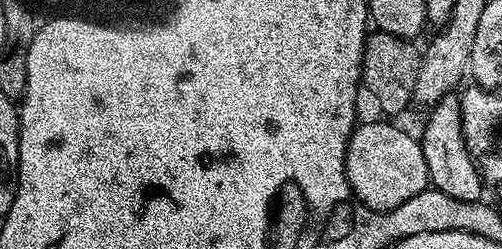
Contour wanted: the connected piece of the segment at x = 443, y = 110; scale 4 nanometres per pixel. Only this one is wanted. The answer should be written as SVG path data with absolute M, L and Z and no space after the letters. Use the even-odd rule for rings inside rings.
M450 95L442 99L438 105L428 110L429 118L425 121L425 130L419 133L423 159L427 159L427 171L432 188L443 191L451 199L463 201L482 200L483 182L481 171L473 162L469 148L465 146L463 123L461 122L461 102Z

